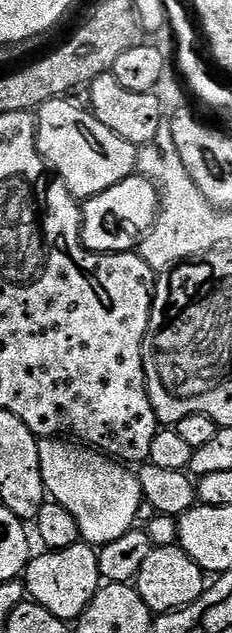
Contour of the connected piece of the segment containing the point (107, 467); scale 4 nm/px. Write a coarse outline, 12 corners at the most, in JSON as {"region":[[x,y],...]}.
{"region":[[69,438],[37,445],[45,491],[84,543],[135,527],[132,467]]}

